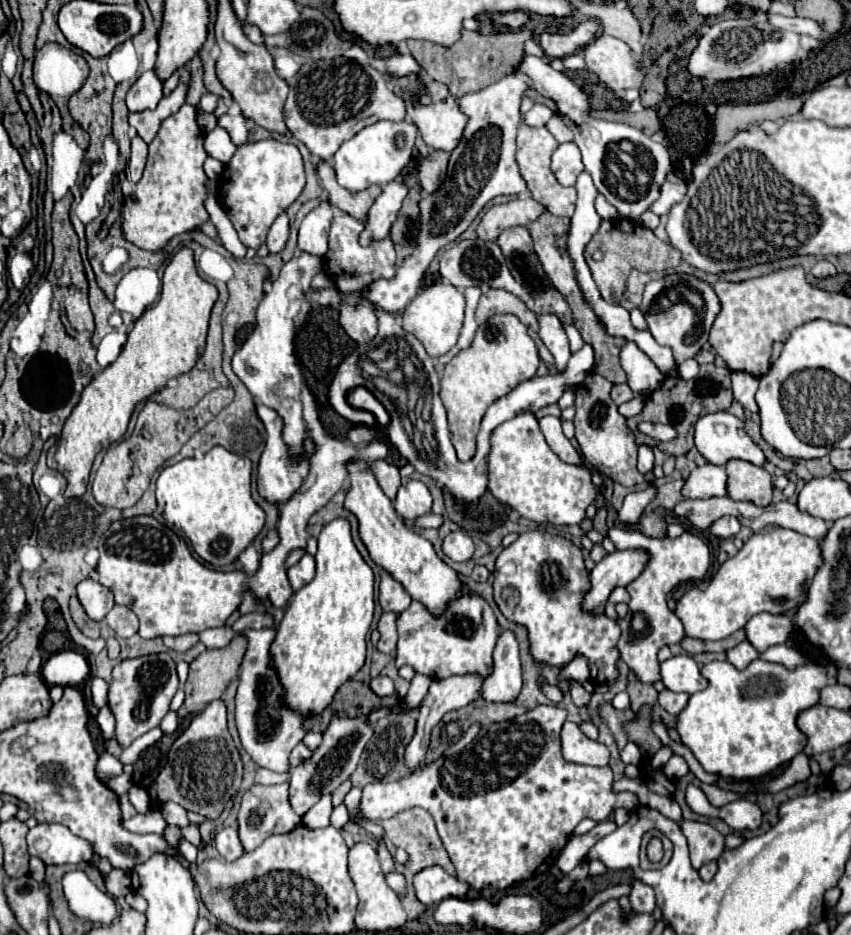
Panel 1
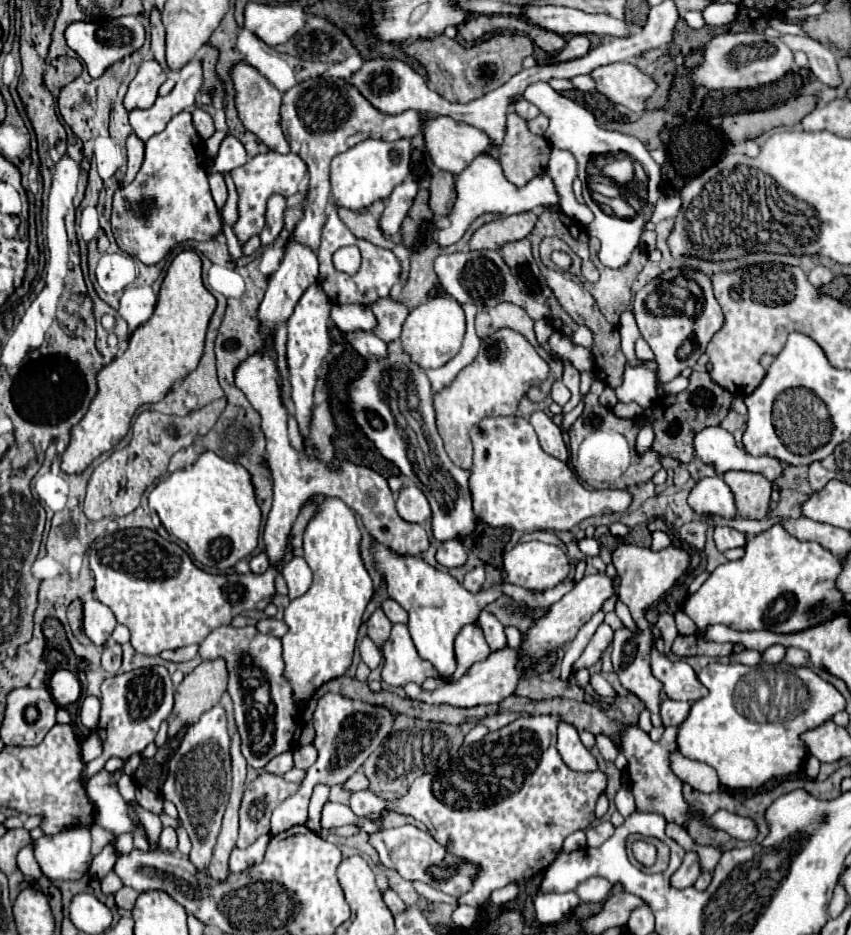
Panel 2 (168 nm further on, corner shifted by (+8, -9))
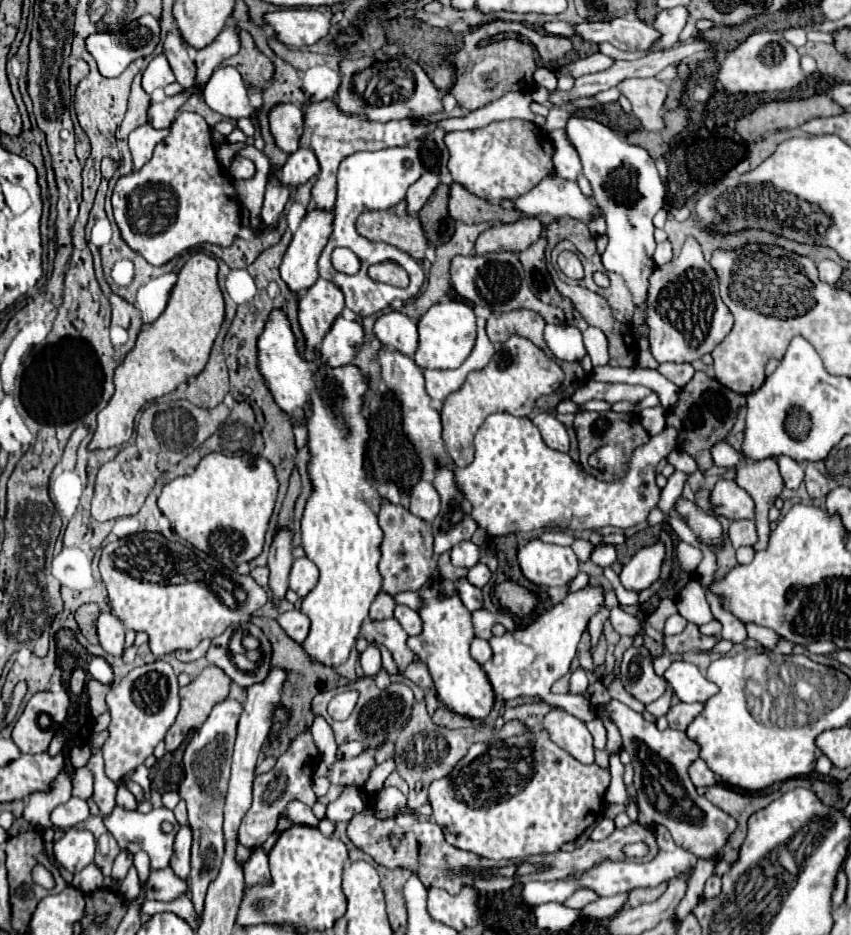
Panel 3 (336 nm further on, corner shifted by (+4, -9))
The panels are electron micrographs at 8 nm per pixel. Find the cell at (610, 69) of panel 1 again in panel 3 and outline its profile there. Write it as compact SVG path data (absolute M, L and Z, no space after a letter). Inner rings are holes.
M626 78L618 86L620 94L624 94L634 108L634 116L642 122L646 130L662 128L664 114L664 98L668 86L658 78Z

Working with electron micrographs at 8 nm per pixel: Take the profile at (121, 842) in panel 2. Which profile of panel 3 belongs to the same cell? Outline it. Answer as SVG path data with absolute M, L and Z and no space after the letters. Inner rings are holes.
M134 866L129 869L127 876L118 891L121 891L119 892L120 896L128 902L132 901L140 894L140 881Z

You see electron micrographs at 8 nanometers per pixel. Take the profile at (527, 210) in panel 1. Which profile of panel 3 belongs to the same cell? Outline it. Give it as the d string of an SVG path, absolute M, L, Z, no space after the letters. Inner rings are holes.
M520 218L510 224L496 224L482 232L476 242L476 254L486 252L520 252L540 238L542 222L538 218Z

